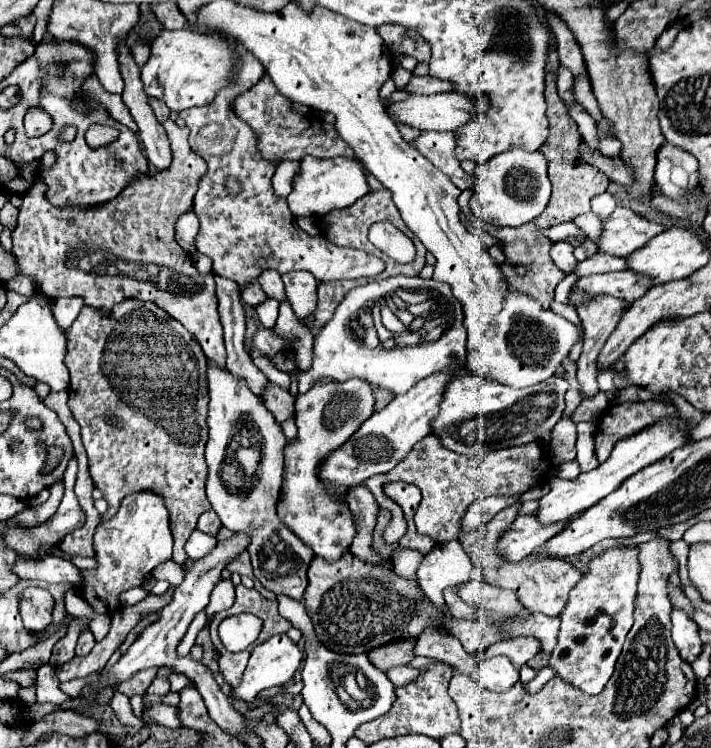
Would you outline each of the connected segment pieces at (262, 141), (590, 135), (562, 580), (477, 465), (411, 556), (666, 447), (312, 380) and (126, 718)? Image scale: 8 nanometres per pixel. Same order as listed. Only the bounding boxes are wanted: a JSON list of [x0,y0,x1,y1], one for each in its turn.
[[234,74,362,164],[566,104,598,150],[478,504,582,616],[364,434,550,544],[392,550,424,580],[536,418,690,524],[270,276,466,394],[110,690,144,730]]

